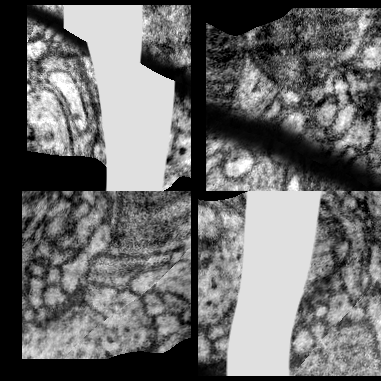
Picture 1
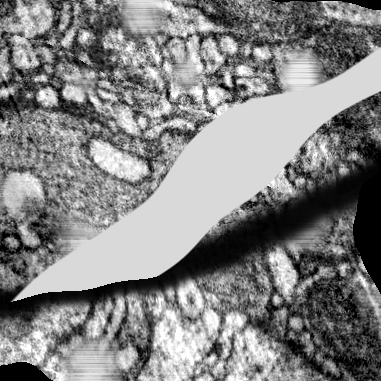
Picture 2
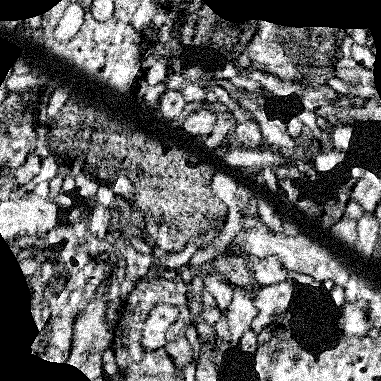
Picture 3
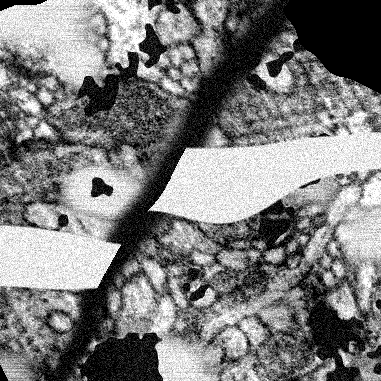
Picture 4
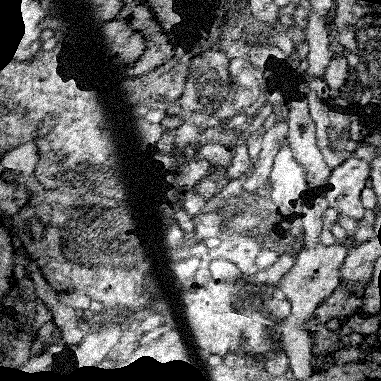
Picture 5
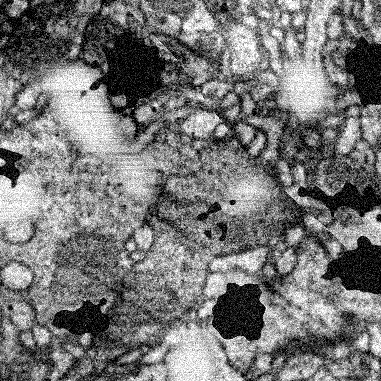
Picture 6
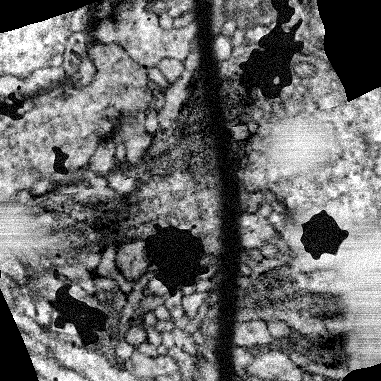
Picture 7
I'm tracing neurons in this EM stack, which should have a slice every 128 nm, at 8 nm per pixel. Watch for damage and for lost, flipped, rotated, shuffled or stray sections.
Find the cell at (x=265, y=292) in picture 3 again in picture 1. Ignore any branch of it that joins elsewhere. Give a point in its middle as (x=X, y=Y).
(x=100, y=297)

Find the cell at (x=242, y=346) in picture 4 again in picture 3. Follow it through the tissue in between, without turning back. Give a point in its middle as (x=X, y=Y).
(x=170, y=102)

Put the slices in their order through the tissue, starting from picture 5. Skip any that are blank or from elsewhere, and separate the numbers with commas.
5, 6, 7, 4, 2, 1, 3

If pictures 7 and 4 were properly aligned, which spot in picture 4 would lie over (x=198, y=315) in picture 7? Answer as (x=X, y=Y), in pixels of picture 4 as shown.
(x=287, y=269)

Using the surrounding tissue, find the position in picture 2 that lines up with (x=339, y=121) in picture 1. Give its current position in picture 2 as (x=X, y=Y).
(x=199, y=73)

